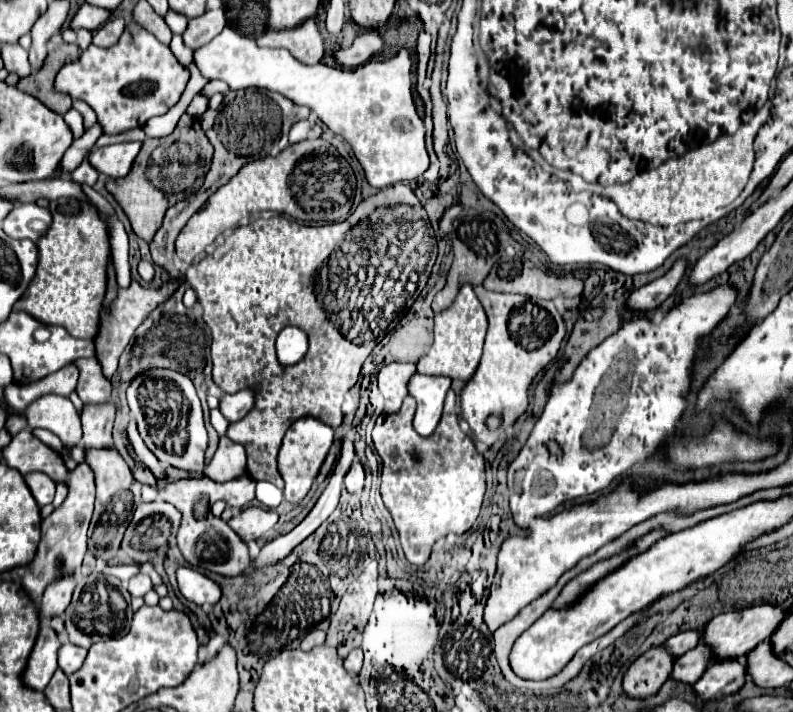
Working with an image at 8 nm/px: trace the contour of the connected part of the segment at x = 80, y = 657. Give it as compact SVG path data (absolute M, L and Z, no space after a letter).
M63 643L59 651L59 667L65 671L65 675L73 675L83 667L87 659L87 649L77 647L73 643Z

